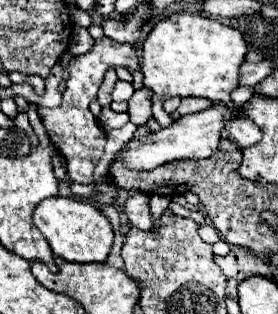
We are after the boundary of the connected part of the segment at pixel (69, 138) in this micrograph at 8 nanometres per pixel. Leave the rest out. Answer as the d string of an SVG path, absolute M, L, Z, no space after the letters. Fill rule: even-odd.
M100 38L94 42L90 52L74 56L67 65L69 74L66 83L66 90L62 94L62 104L58 108L42 108L38 106L38 116L50 136L50 142L58 148L58 152L66 160L66 176L70 182L76 184L92 184L92 172L98 160L104 154L104 144L106 144L106 134L96 122L96 118L90 112L90 104L96 102L98 90L104 82L104 74L110 68L126 68L130 72L138 70L138 52L130 44L118 44L110 38Z

